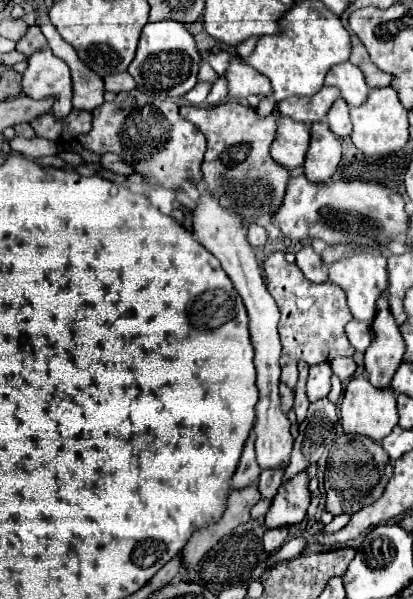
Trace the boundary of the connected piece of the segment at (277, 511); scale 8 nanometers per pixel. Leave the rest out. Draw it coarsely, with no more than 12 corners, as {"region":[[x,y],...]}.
{"region":[[308,476],[280,486],[264,528],[300,524],[310,506]]}

